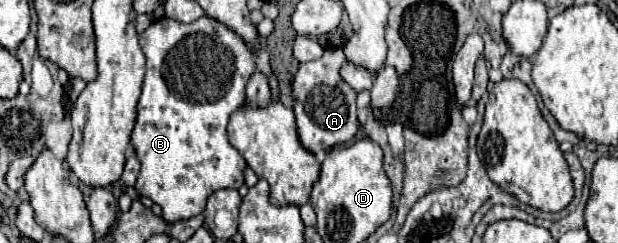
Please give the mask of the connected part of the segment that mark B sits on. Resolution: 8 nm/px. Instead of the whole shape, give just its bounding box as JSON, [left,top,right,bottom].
[132,17,256,225]

